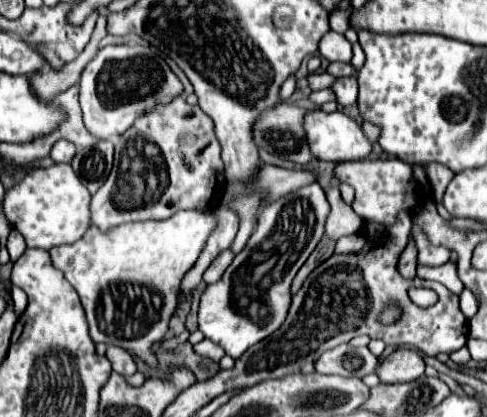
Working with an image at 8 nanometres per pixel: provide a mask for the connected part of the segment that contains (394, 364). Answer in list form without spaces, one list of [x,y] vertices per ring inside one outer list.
[[[413,349],[393,351],[379,367],[377,375],[383,383],[405,383],[421,377],[425,373],[425,361]]]

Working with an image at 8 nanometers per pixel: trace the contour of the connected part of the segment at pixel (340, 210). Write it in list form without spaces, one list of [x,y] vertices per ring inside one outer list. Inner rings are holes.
[[[337,187],[327,189],[327,201],[331,205],[331,213],[325,223],[325,237],[339,241],[345,235],[359,235],[365,231],[367,223],[363,217],[359,217],[351,205],[347,205],[341,199],[341,193]]]

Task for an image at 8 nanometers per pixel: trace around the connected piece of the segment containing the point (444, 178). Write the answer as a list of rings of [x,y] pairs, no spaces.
[[[429,163],[425,169],[427,169],[427,177],[429,177],[431,185],[433,185],[435,197],[437,197],[437,201],[441,201],[441,197],[443,197],[447,185],[449,185],[449,181],[453,179],[455,173],[453,173],[449,167],[441,165],[441,163]]]

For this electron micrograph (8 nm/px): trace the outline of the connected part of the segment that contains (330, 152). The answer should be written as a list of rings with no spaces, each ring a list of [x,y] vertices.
[[[313,111],[313,113],[309,113],[309,117],[305,117],[305,131],[309,137],[311,153],[321,161],[331,161],[331,163],[361,161],[361,159],[367,159],[373,151],[373,145],[365,137],[361,125],[355,123],[349,115],[345,115],[341,111],[335,111],[335,113]]]

